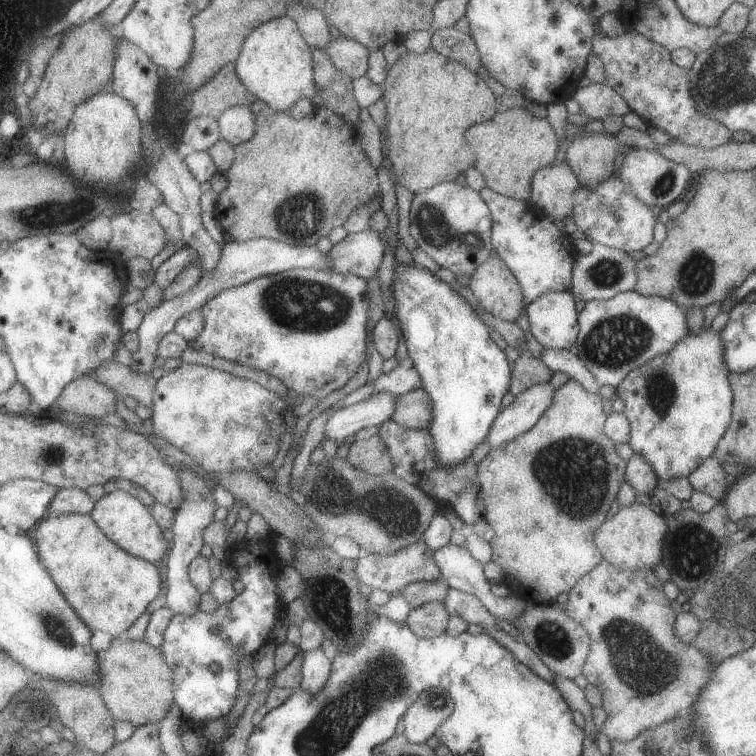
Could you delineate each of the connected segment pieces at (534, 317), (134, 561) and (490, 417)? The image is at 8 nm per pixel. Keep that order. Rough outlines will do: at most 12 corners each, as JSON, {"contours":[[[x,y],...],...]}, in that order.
{"contours":[[[568,291],[525,305],[543,348],[569,350],[578,312]],[[92,514],[32,531],[77,614],[124,637],[163,592],[159,568]],[[395,261],[391,294],[431,398],[437,466],[490,431],[511,364],[433,272]]]}

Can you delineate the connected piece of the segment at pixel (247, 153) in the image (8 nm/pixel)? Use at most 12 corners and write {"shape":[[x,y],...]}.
{"shape":[[257,99],[215,218],[315,247],[382,202],[357,127]]}

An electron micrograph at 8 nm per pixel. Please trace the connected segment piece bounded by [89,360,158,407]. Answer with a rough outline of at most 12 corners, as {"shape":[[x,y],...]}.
{"shape":[[113,360],[89,376],[143,406],[153,406],[158,380]]}

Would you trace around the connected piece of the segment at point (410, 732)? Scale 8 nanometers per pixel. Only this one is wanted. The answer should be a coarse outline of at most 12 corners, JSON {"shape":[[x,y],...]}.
{"shape":[[427,688],[405,710],[402,734],[425,743],[453,714],[447,690]]}

